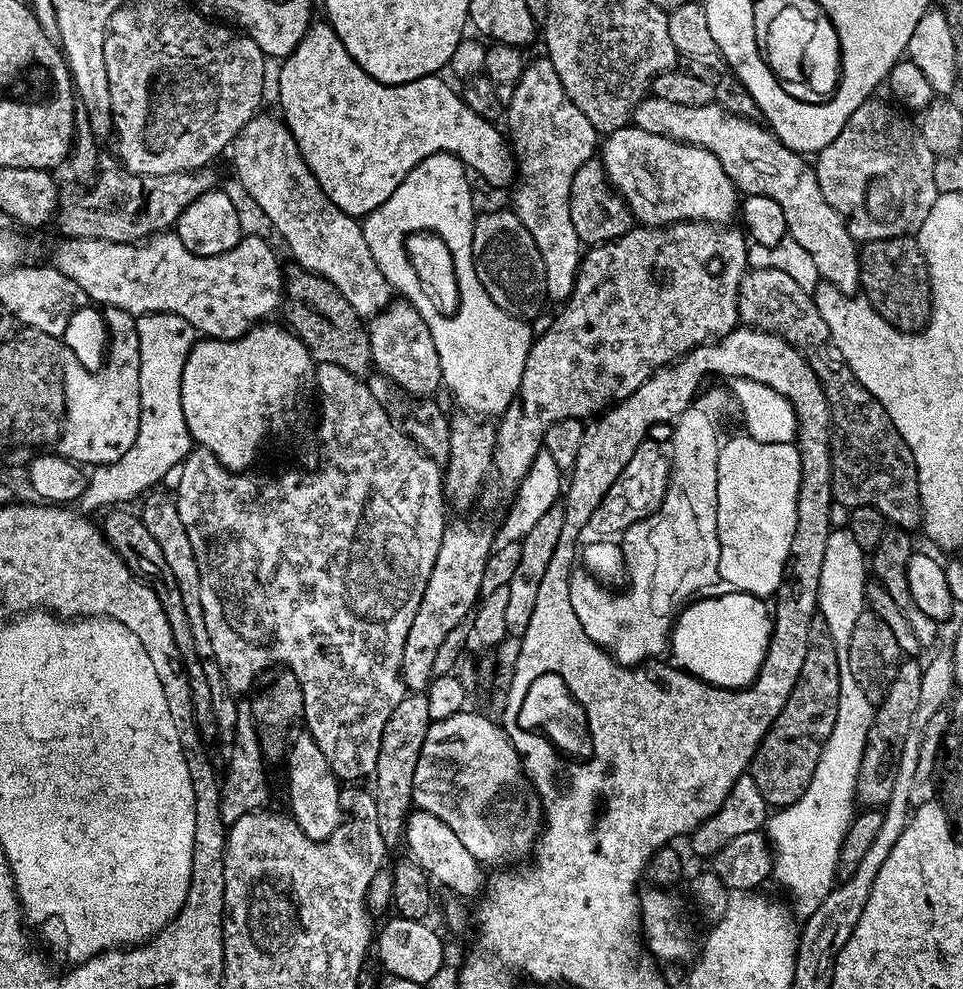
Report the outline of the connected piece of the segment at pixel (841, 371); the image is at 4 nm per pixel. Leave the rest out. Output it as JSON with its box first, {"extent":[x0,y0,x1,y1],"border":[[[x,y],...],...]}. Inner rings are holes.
{"extent":[738,268,922,529],"border":[[[752,268],[745,272],[740,289],[738,290],[738,314],[739,323],[749,328],[757,328],[763,332],[769,332],[775,336],[780,336],[790,346],[797,348],[806,358],[808,365],[814,370],[814,374],[822,382],[822,390],[828,399],[828,405],[832,411],[832,427],[830,437],[832,442],[832,498],[837,505],[840,504],[844,510],[851,510],[862,506],[874,506],[884,515],[885,521],[901,524],[904,528],[919,529],[922,524],[922,513],[920,510],[920,487],[916,477],[916,463],[914,454],[910,454],[910,446],[898,434],[890,414],[858,382],[854,370],[842,358],[838,346],[832,344],[832,335],[826,326],[826,321],[822,319],[822,314],[818,310],[813,293],[802,290],[790,274],[782,274],[782,270],[773,268]]]}

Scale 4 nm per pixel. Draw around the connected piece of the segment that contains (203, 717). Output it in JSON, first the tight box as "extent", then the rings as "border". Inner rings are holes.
{"extent":[102,510,218,742],"border":[[[112,510],[107,513],[102,531],[108,545],[126,562],[128,569],[145,584],[149,584],[158,594],[158,602],[162,602],[162,610],[166,610],[166,622],[170,622],[170,630],[174,634],[174,642],[187,662],[188,677],[190,678],[190,694],[192,695],[192,716],[196,719],[196,729],[200,739],[205,742],[215,741],[218,737],[218,718],[214,718],[214,701],[210,699],[210,682],[206,682],[206,670],[201,663],[202,658],[198,654],[198,646],[194,646],[194,634],[190,631],[190,618],[186,618],[186,605],[182,602],[182,593],[178,590],[178,581],[174,579],[174,573],[170,571],[170,565],[159,548],[158,542],[146,530],[143,519],[132,512],[120,512],[124,510]]]}

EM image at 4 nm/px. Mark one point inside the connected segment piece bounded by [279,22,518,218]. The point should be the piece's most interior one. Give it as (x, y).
(360, 137)

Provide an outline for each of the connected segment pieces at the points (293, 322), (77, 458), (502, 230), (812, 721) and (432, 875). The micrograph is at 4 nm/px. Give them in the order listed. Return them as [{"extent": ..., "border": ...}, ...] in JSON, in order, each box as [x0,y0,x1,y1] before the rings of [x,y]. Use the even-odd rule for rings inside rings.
[{"extent":[284,264,373,377],"border":[[[297,264],[291,267],[284,276],[286,308],[288,304],[286,322],[289,328],[307,346],[315,363],[340,365],[355,376],[367,377],[373,363],[369,334],[363,319],[328,279],[308,272]]]},{"extent":[58,307,140,466],"border":[[[105,307],[103,309],[107,328],[107,355],[104,364],[96,372],[84,369],[71,354],[64,357],[64,426],[58,441],[59,455],[81,466],[99,466],[118,462],[134,438],[138,438],[140,421],[140,391],[138,390],[138,330],[136,317],[121,308]]]},{"extent":[472,211,546,322],"border":[[[481,211],[477,215],[472,239],[472,261],[486,294],[490,294],[490,298],[494,298],[494,302],[502,306],[506,314],[531,322],[546,308],[546,270],[530,230],[522,226],[515,211],[507,211]]]},{"extent":[750,615,839,810],"border":[[[817,615],[810,622],[810,634],[806,638],[806,662],[802,662],[802,674],[798,674],[798,682],[794,690],[790,690],[786,706],[782,706],[778,718],[774,718],[770,730],[752,756],[750,775],[754,782],[758,782],[758,790],[762,790],[764,801],[773,809],[779,810],[798,802],[806,786],[810,786],[810,778],[814,778],[818,758],[838,718],[839,697],[838,650],[834,646],[834,638],[830,638],[830,626],[826,626],[826,618]]]},{"extent":[403,810,486,898],"border":[[[412,810],[405,822],[403,843],[408,844],[407,855],[419,864],[429,881],[449,888],[452,891],[449,893],[456,898],[481,895],[486,884],[486,874],[480,861],[474,858],[474,854],[470,854],[470,850],[466,850],[466,846],[462,846],[458,834],[454,834],[454,830],[450,830],[442,818],[429,812]]]}]

